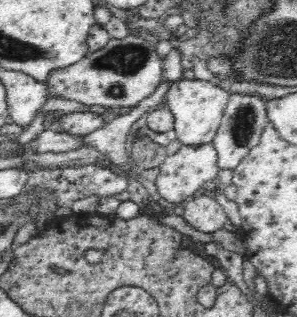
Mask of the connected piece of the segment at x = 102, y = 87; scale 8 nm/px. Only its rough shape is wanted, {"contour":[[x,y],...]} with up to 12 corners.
{"contour":[[131,34],[50,70],[46,100],[135,106],[159,88],[154,43]]}

